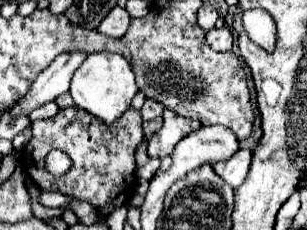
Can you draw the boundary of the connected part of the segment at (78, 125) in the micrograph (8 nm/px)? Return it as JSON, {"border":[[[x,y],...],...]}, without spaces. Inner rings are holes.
{"border":[[[64,108],[56,116],[32,122],[32,140],[24,146],[24,168],[28,176],[38,184],[40,190],[56,190],[64,194],[74,194],[84,202],[96,202],[100,214],[110,214],[114,208],[122,206],[130,192],[136,188],[134,178],[134,154],[144,140],[140,112],[130,108],[122,118],[106,124],[82,108]],[[50,150],[62,150],[72,160],[72,168],[56,178],[46,172],[46,156]]]}

